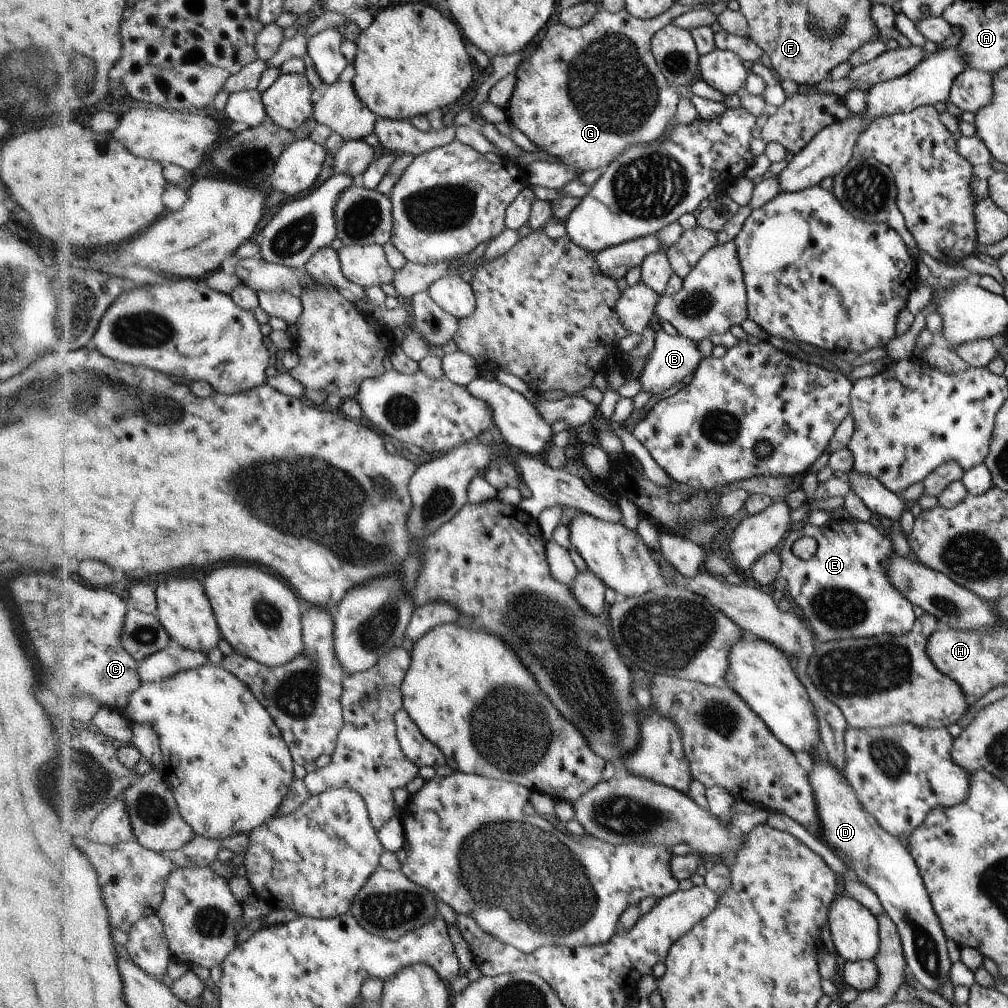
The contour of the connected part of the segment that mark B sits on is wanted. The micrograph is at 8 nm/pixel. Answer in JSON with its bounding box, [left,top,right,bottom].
[637,324,703,394]

